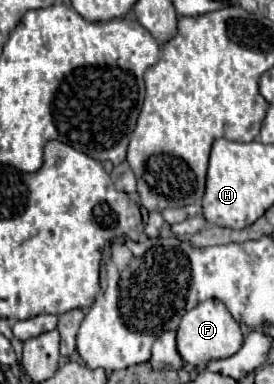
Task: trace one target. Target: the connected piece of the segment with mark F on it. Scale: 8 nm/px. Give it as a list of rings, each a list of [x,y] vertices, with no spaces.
[[[206,300],[194,310],[186,312],[178,328],[178,352],[182,360],[190,366],[208,364],[210,360],[220,360],[236,354],[242,348],[244,336],[240,324],[232,318],[228,308],[220,300]]]

